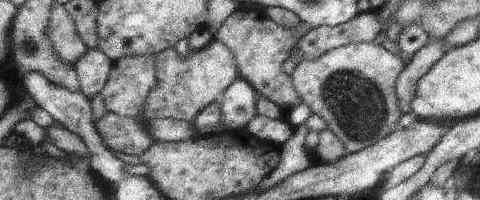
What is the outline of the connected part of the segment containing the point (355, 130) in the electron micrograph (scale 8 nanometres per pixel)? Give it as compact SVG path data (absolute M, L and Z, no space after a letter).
M349 43L324 53L316 60L302 60L295 66L291 79L301 100L310 110L328 124L330 129L341 140L349 153L357 153L363 148L372 146L396 130L403 116L396 90L398 75L405 67L402 58L375 43Z

